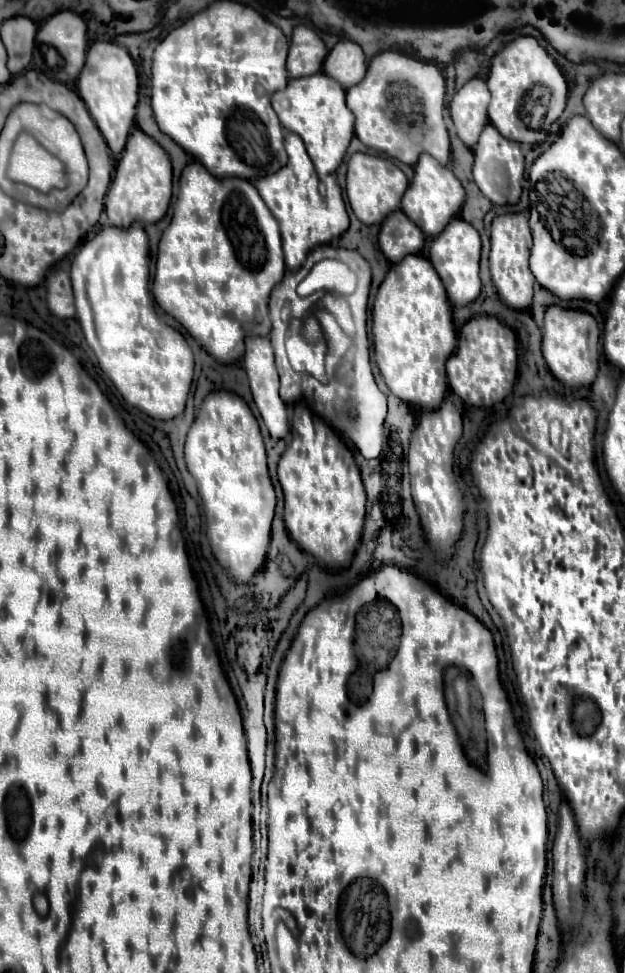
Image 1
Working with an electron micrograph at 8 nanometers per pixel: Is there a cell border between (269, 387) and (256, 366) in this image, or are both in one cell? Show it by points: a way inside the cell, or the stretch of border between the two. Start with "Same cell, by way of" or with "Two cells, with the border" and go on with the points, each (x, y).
Same cell, by way of (265, 377)

